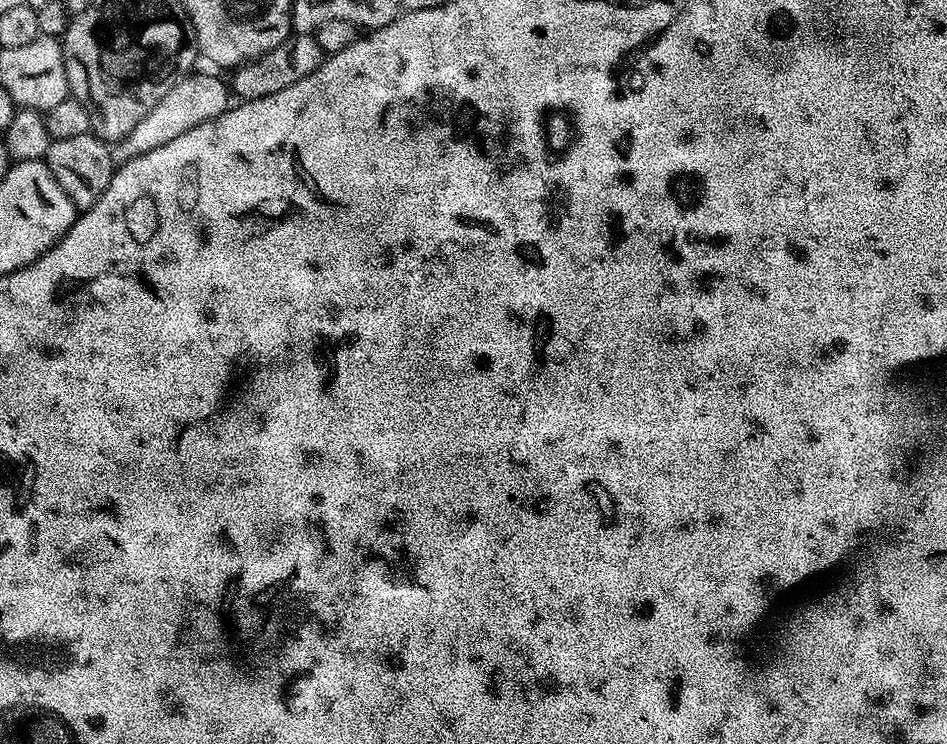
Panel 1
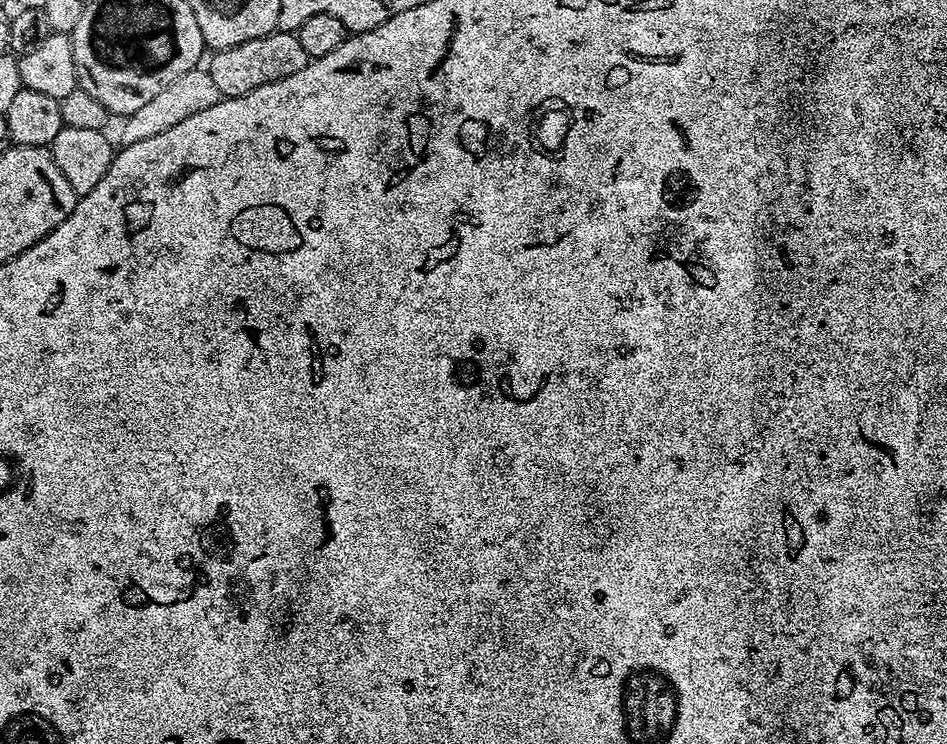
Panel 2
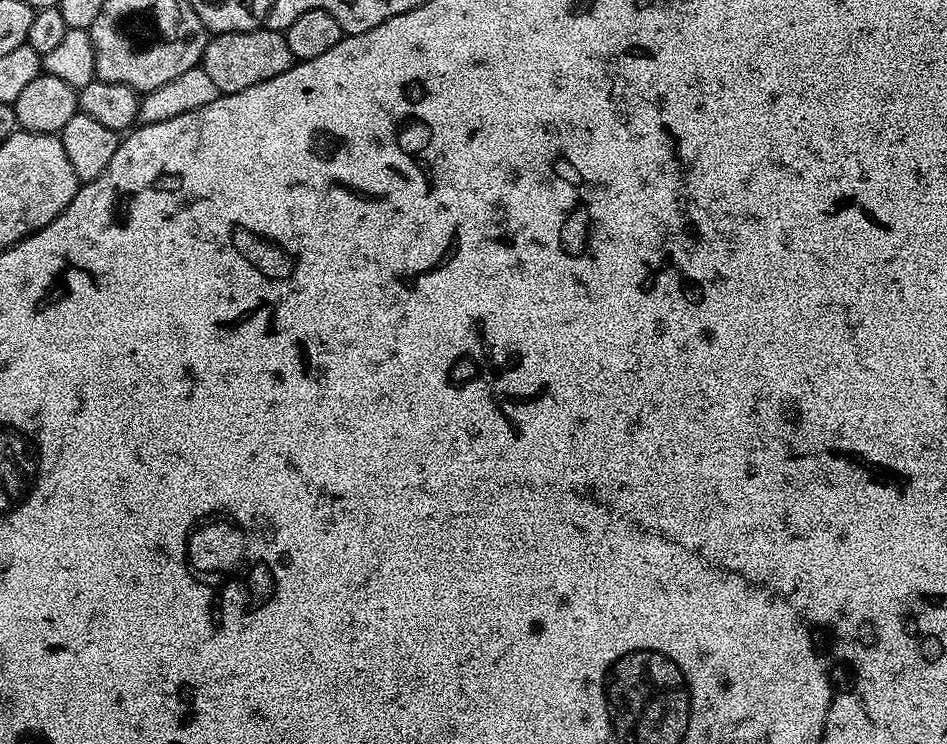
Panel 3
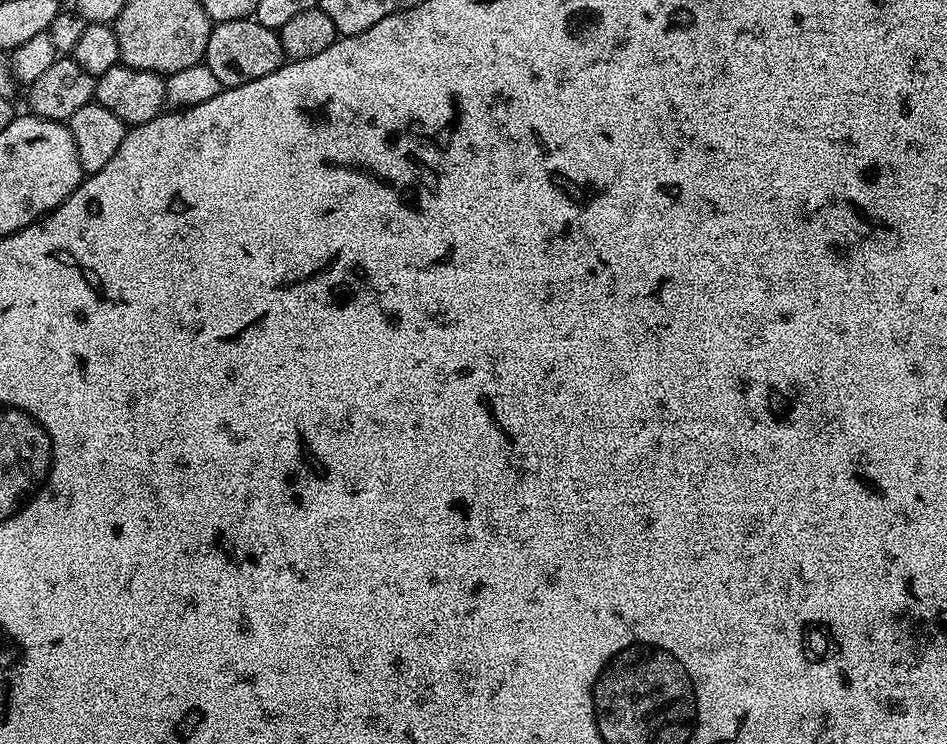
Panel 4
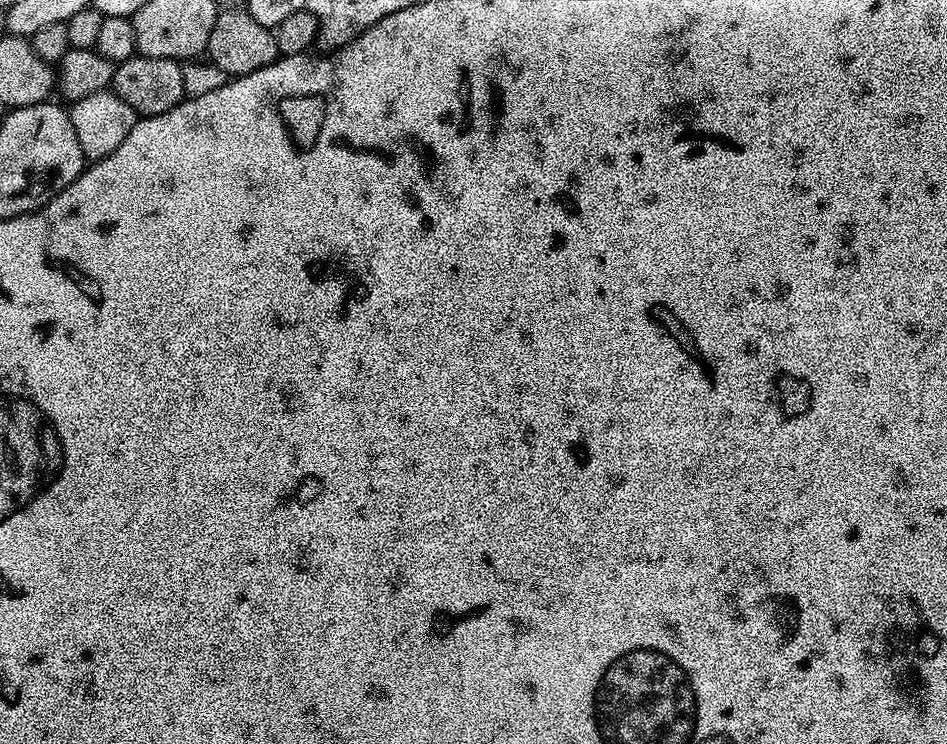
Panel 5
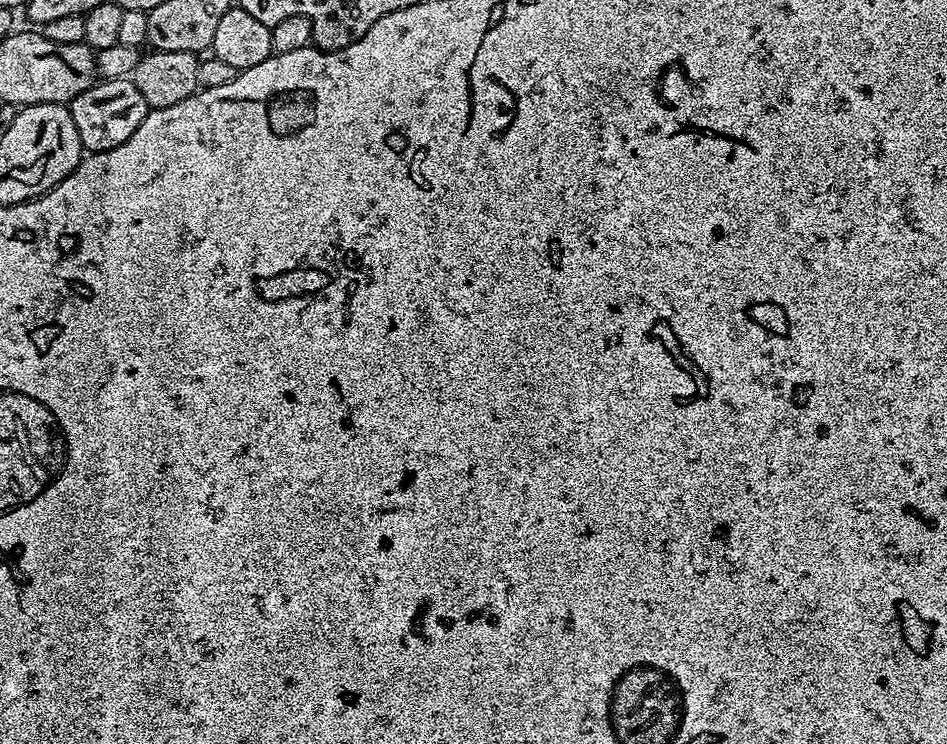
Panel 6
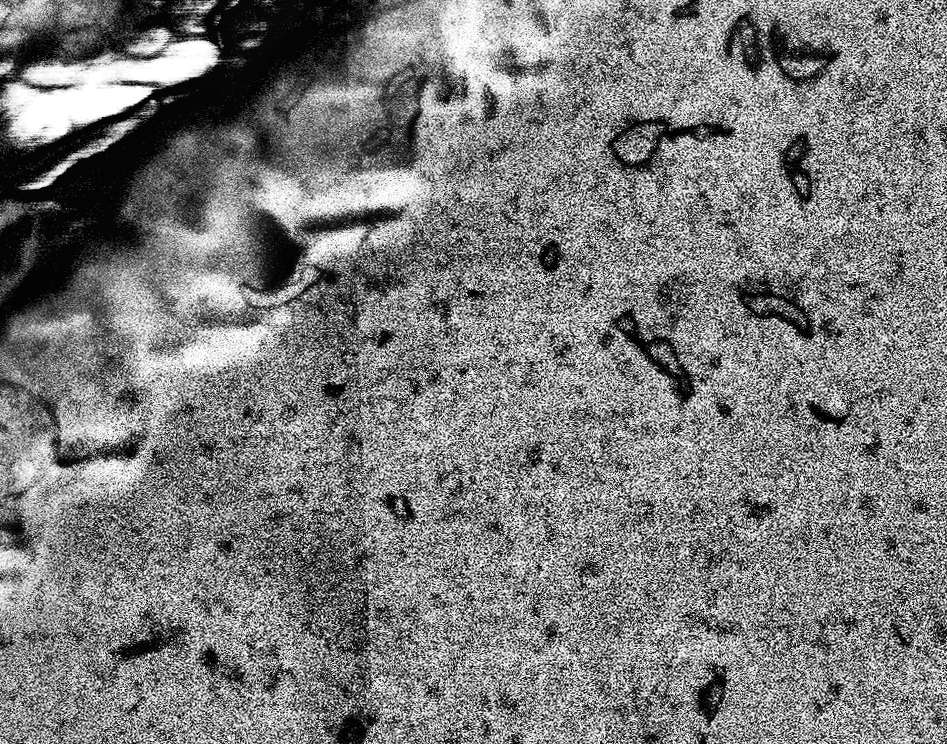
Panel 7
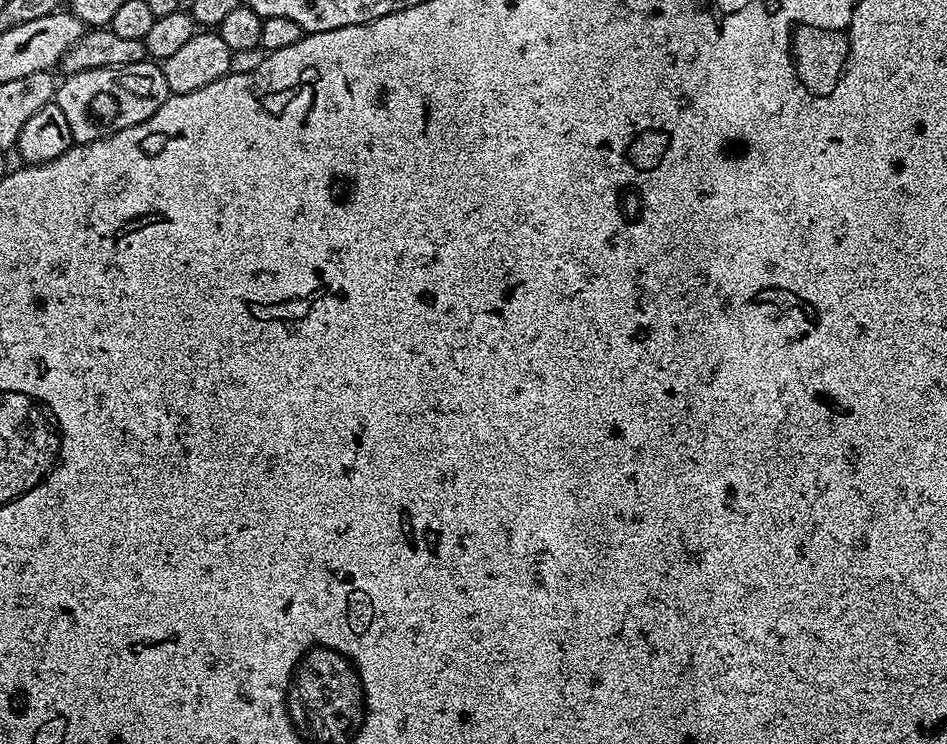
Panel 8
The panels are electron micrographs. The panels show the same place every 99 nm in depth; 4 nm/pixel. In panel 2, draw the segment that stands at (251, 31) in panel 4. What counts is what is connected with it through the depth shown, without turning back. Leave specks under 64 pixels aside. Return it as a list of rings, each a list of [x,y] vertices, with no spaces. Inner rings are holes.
[[[279,30],[270,33],[269,36],[242,42],[233,48],[213,51],[211,56],[206,67],[210,78],[214,78],[214,83],[218,85],[221,97],[224,98],[245,96],[250,94],[250,90],[258,90],[258,86],[290,78],[290,74],[298,74],[298,70],[305,68],[310,59],[297,33]]]

